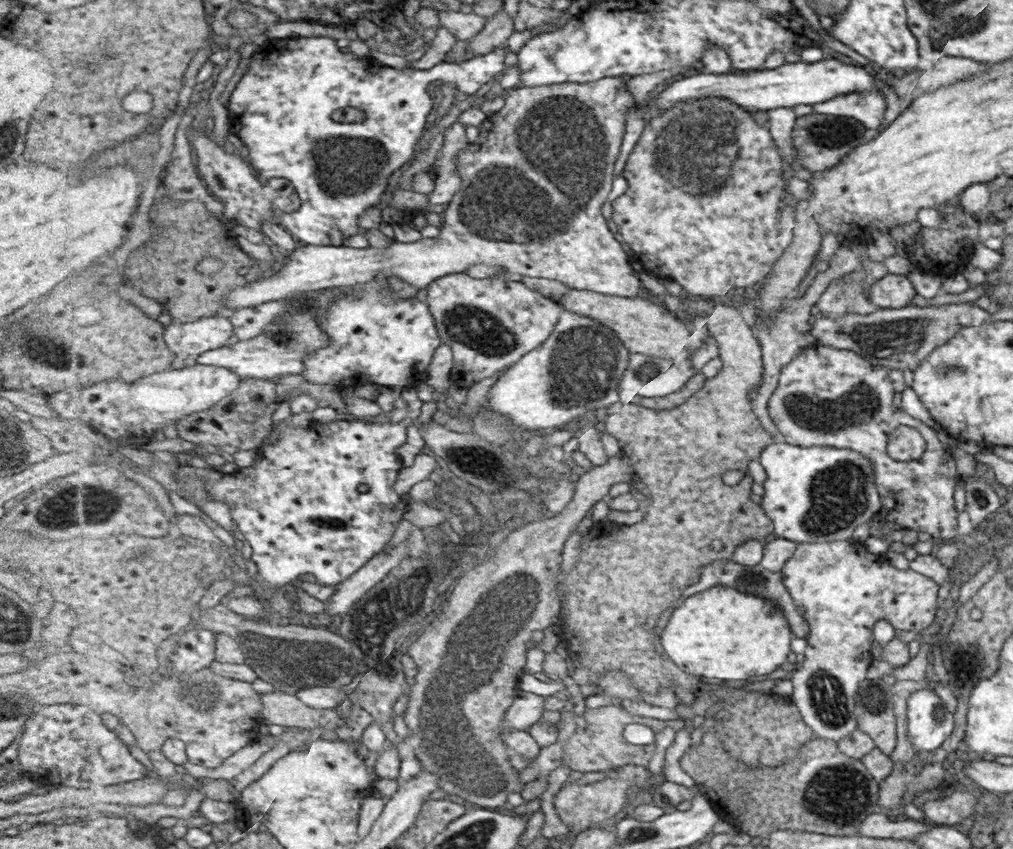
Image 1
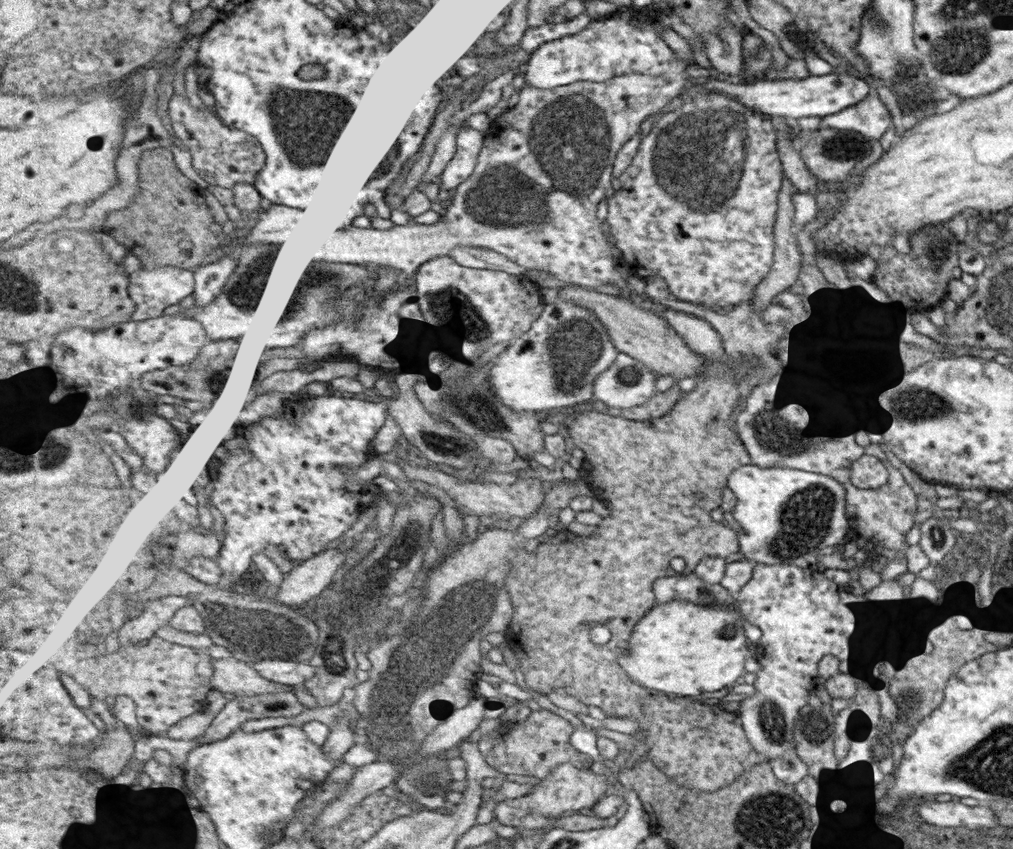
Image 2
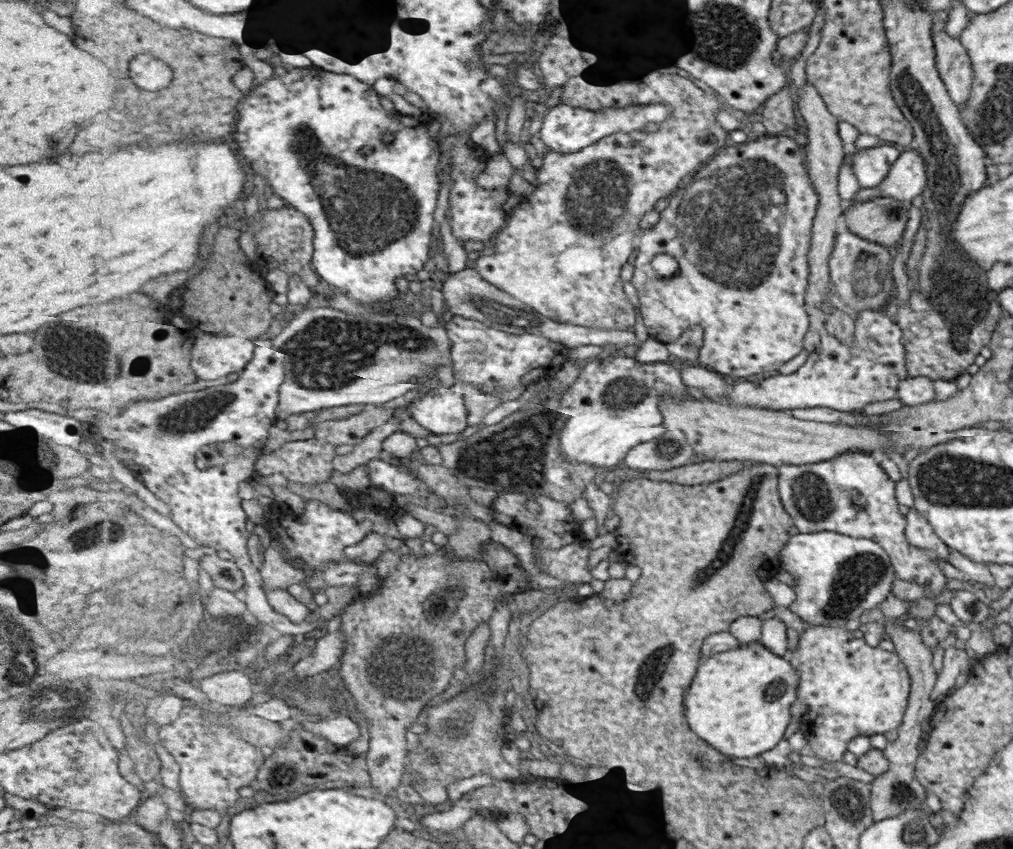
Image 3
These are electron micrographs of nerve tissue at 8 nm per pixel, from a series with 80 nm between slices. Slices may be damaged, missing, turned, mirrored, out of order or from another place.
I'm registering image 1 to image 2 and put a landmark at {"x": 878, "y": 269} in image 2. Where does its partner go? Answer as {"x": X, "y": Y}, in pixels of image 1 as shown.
{"x": 897, "y": 238}

